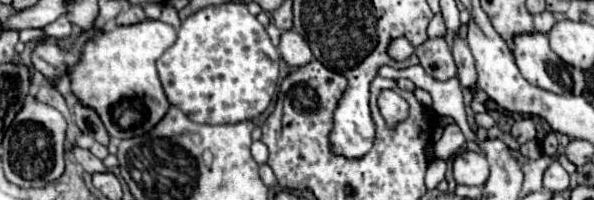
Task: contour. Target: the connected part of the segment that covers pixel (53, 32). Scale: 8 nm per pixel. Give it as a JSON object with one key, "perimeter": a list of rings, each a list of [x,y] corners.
{"perimeter":[[[60,16],[54,24],[50,24],[50,26],[46,26],[44,28],[46,32],[48,32],[48,36],[52,36],[52,38],[68,38],[70,34],[72,34],[72,24],[70,24],[70,20],[66,18],[66,16]]]}

